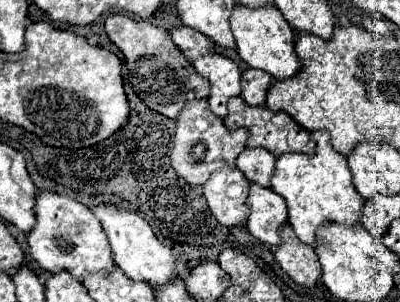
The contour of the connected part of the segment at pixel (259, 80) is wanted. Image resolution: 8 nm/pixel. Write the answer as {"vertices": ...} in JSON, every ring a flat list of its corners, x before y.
{"vertices":[[255,68,243,70,243,74,241,74,241,98,251,106,265,104,265,92,267,92,271,82,273,82,273,76,263,72,263,70,255,70]]}

